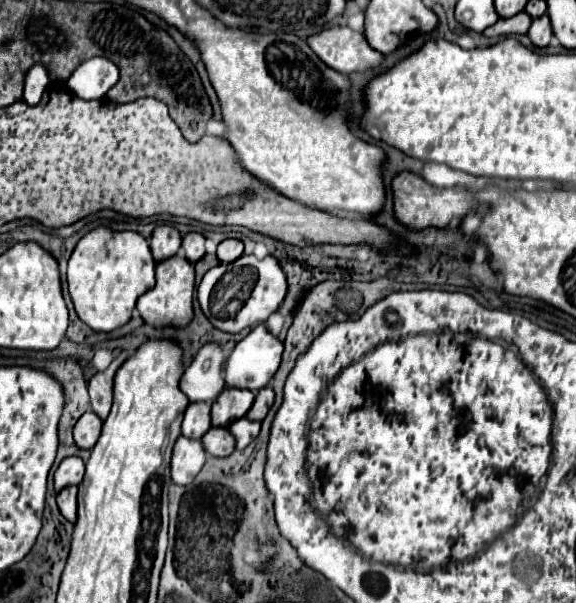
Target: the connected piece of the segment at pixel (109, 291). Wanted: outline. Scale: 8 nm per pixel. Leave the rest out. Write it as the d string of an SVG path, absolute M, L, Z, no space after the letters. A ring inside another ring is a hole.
M97 228L85 234L69 258L69 294L77 316L93 332L113 332L131 320L137 298L155 286L155 260L147 240L137 232Z

